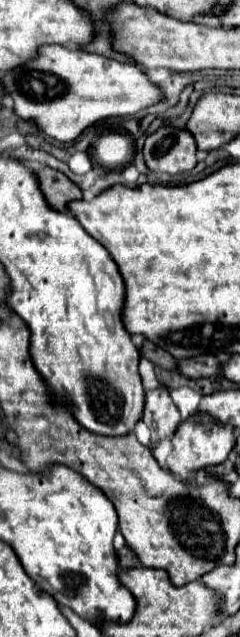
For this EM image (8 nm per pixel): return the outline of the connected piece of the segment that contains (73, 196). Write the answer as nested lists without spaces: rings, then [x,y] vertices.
[[[43,168],[41,172],[37,172],[39,182],[41,182],[41,190],[47,198],[47,202],[59,210],[59,212],[67,212],[69,202],[73,200],[81,200],[83,192],[79,190],[79,186],[75,182],[71,182],[63,172],[59,170],[51,170],[51,168]]]

